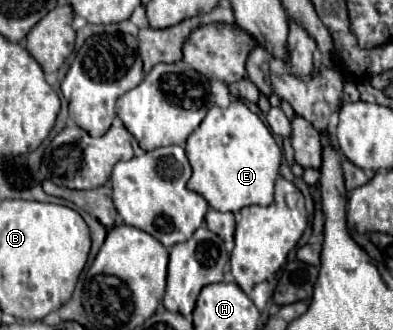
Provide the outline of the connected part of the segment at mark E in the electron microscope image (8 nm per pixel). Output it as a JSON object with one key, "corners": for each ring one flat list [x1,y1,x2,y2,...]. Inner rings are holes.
{"corners":[[233,99,229,107,213,107,201,125,187,139,187,159,193,175,187,187,217,209,237,213,247,205,271,205,273,187,279,175,281,149,269,127,241,99]]}

